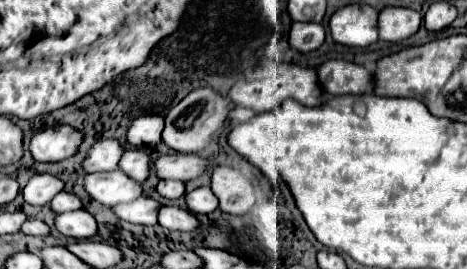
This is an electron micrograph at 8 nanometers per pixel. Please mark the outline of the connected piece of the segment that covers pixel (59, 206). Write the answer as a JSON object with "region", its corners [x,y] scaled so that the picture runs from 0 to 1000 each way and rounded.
{"region":[[[128,714],[111,751],[107,751],[107,773],[120,788],[120,796],[133,796],[133,788],[150,788],[150,781],[171,781],[180,773],[176,743],[158,721],[146,721],[146,714]]]}

